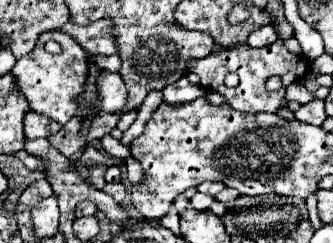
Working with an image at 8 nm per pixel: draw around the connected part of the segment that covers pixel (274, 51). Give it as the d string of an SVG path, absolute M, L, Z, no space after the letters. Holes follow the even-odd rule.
M278 38L274 44L264 46L264 48L250 48L248 44L242 44L240 48L226 48L226 50L220 50L220 52L212 52L206 58L188 60L186 72L194 72L200 78L202 88L222 94L234 110L256 114L256 112L278 112L282 106L286 106L288 104L286 88L292 82L304 80L306 74L310 72L310 66L308 66L308 60L304 56L290 54L286 50L284 42ZM228 72L236 72L240 76L240 84L236 88L224 86L224 76ZM270 76L278 76L282 80L282 86L274 92L266 90L266 86L264 86Z

